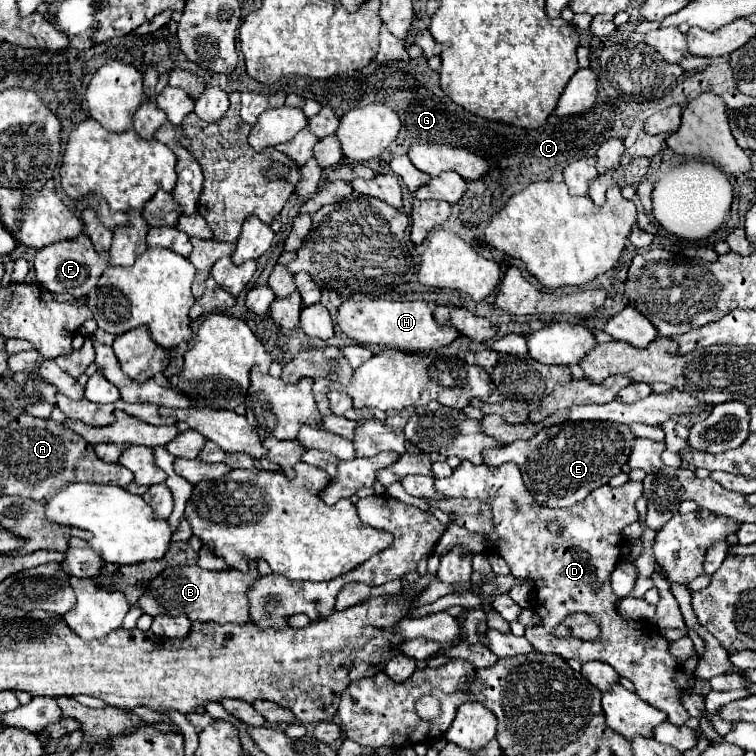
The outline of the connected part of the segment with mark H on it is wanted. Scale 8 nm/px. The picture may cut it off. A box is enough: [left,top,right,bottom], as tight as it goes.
[338,301,460,353]

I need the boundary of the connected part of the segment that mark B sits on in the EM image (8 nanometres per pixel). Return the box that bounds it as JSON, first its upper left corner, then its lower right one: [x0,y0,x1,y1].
[138,563,258,623]

